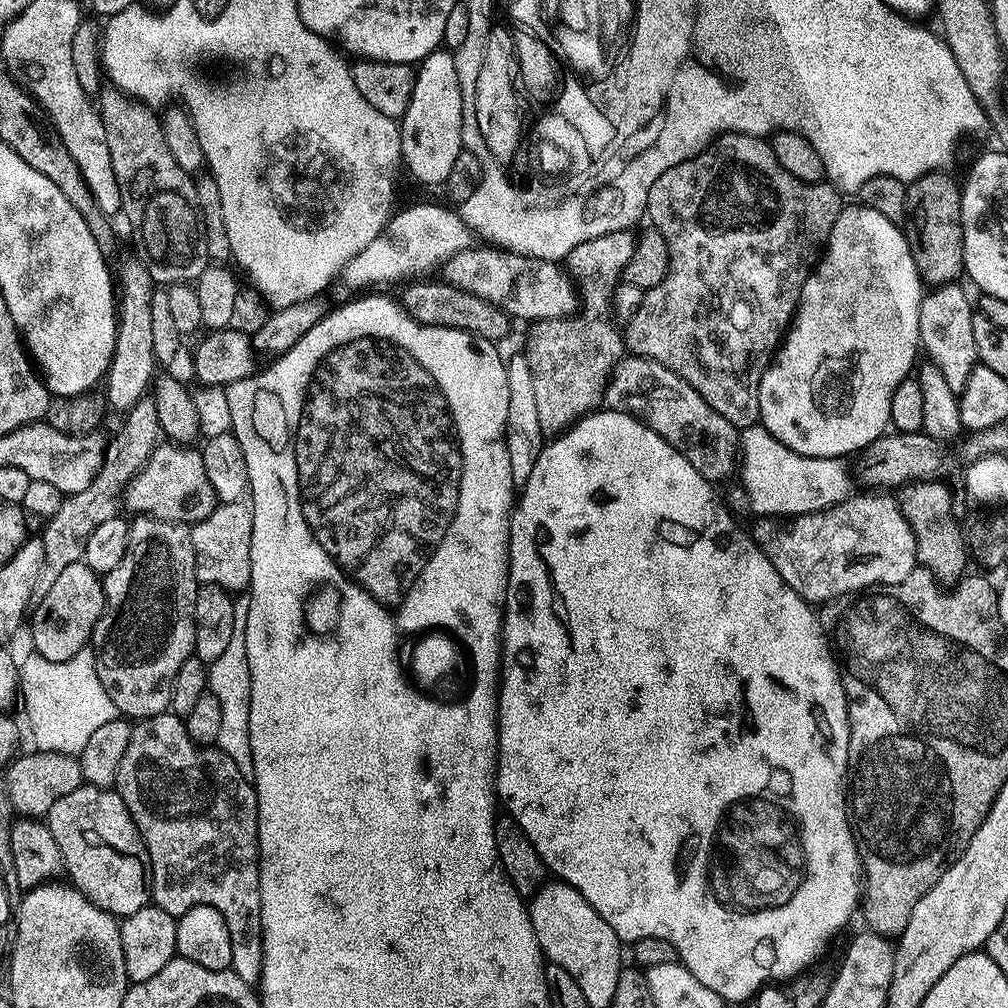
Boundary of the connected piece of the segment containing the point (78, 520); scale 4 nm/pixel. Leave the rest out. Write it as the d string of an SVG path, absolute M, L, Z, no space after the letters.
M145 396L126 413L126 420L119 430L114 443L112 441L105 449L105 459L99 474L92 479L85 491L67 495L59 508L47 519L47 524L40 539L43 542L42 565L31 590L31 605L40 604L42 598L54 586L55 579L66 567L79 563L84 557L86 538L93 530L117 515L120 493L127 487L129 481L140 471L141 466L148 460L149 454L156 448L162 438L162 428L159 424L155 402Z

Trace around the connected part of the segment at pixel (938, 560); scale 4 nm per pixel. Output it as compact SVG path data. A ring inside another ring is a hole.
M935 479L905 484L899 489L898 503L914 534L919 567L930 570L932 577L941 585L955 586L965 575L964 567L968 564L968 558L970 562L970 552L966 547L966 536L961 525L959 528L952 517L952 494L946 485L940 483L939 479Z

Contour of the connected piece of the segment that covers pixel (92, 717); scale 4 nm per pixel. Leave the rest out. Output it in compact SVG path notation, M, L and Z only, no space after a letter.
M91 647L78 650L78 654L74 654L72 658L66 661L54 662L37 656L35 654L29 654L23 661L22 659L18 664L18 692L22 697L22 704L24 700L24 708L28 711L28 728L32 731L32 740L37 749L42 752L61 752L67 756L76 756L86 746L86 741L94 734L94 730L99 730L102 726L106 726L106 722L117 719L118 713L114 702L110 702L110 694L106 694L106 690L102 686L102 682L98 678L98 670L96 669L96 657Z

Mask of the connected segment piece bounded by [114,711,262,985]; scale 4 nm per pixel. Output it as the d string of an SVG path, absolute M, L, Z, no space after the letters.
M171 711L160 716L150 716L146 720L132 724L130 740L122 754L122 762L118 762L118 774L114 791L120 795L128 813L140 831L140 837L148 851L148 867L150 869L150 900L155 907L166 910L166 914L177 918L183 917L186 910L201 904L214 906L222 918L226 918L226 930L230 930L230 954L232 955L231 971L242 978L242 982L255 985L260 977L260 962L262 960L262 938L260 934L260 850L258 847L258 806L256 805L256 789L253 781L244 777L242 770L234 762L234 758L227 756L215 746L201 746L195 744L186 730L183 719Z

